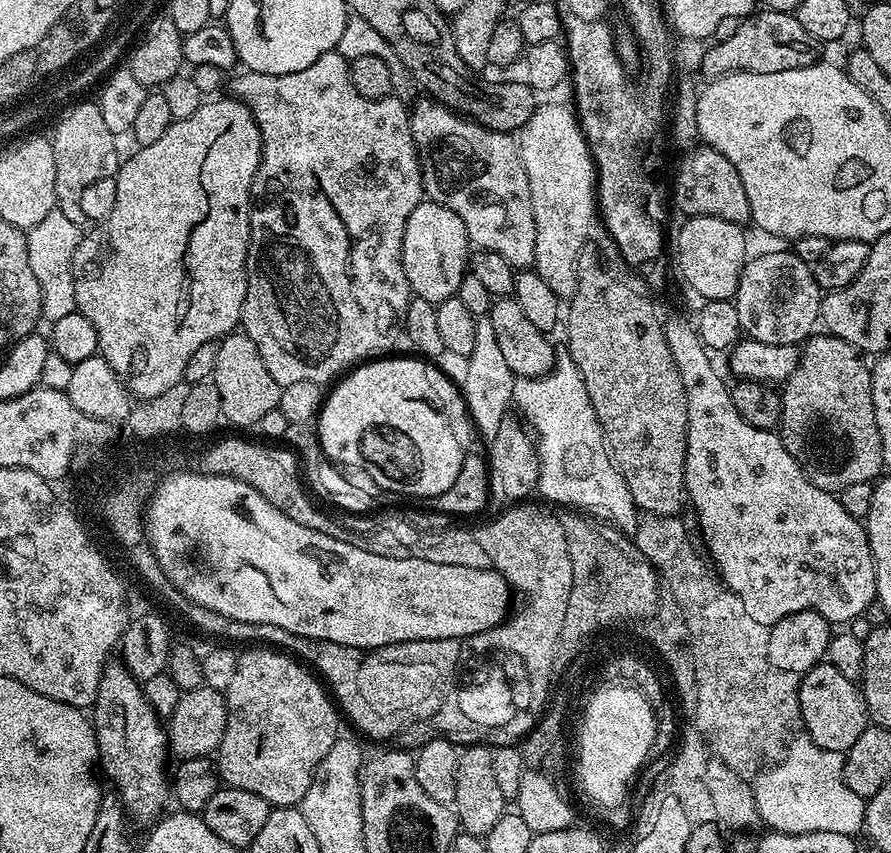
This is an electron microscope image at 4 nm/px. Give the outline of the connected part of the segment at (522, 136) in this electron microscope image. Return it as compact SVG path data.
M544 104L537 107L536 112L519 129L518 143L522 166L526 166L526 178L530 180L530 202L534 206L534 226L536 227L536 263L534 270L554 290L561 301L571 301L578 286L578 254L582 246L590 238L588 232L592 228L592 219L598 216L596 199L596 166L592 163L592 155L588 144L584 141L584 132L573 109L564 104Z

